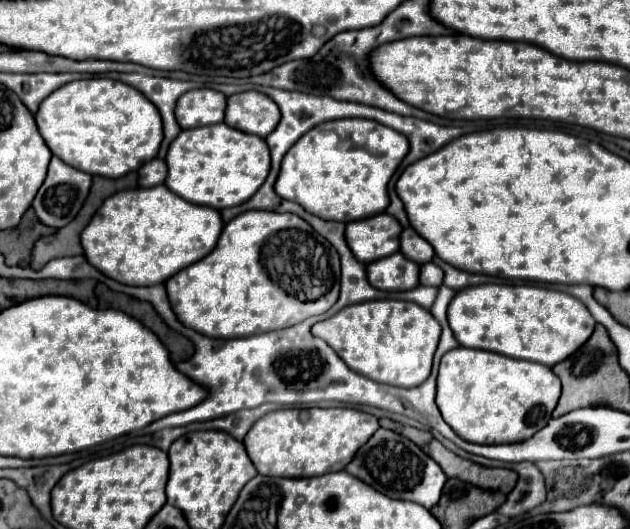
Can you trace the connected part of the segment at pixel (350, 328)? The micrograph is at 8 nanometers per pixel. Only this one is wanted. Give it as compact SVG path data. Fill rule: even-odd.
M379 299L349 305L333 317L315 323L311 327L311 333L325 339L349 365L349 369L377 383L395 387L415 387L421 385L431 373L441 325L437 323L437 319L433 319L433 315L429 315L427 309L417 303Z

